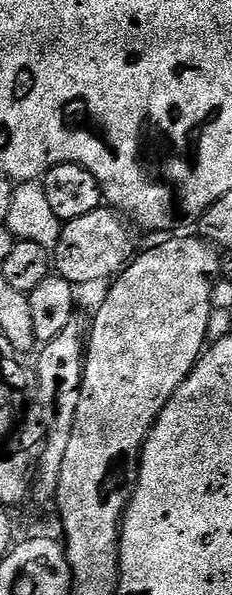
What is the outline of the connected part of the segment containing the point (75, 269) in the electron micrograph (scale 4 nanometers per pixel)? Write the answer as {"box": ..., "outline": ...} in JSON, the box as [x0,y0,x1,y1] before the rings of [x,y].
{"box":[53,205,136,285],"outline":[[[100,205],[93,213],[85,213],[85,217],[66,220],[62,224],[60,239],[53,248],[53,267],[60,279],[68,279],[73,285],[79,283],[99,283],[102,279],[111,281],[131,262],[136,254],[135,239],[131,236],[132,228],[128,226],[118,211]]]}

